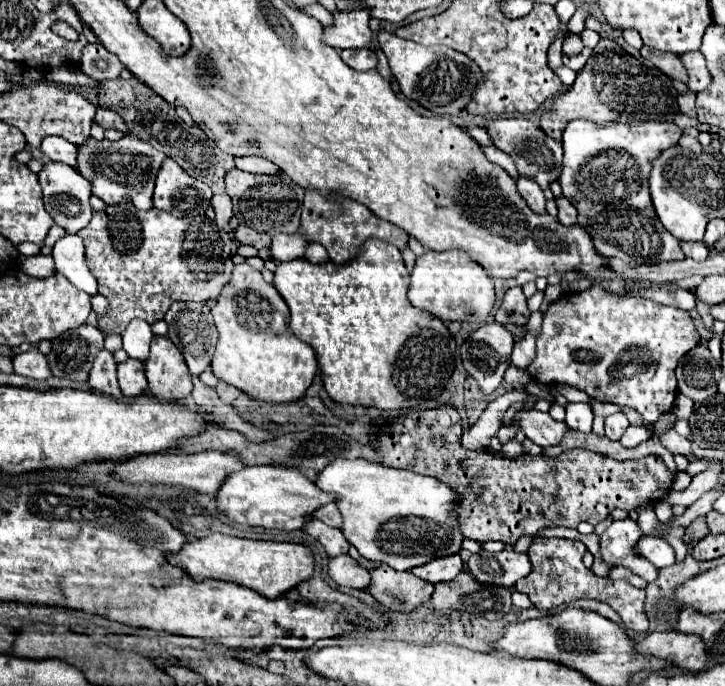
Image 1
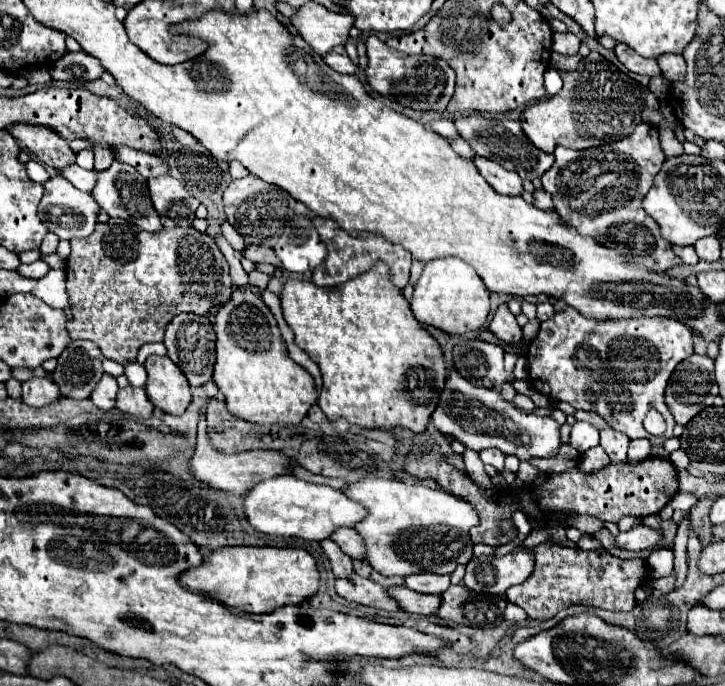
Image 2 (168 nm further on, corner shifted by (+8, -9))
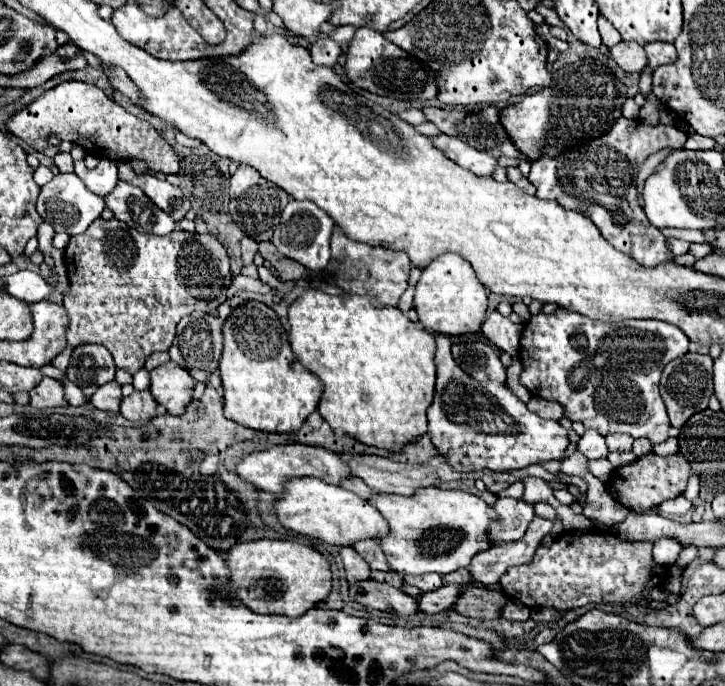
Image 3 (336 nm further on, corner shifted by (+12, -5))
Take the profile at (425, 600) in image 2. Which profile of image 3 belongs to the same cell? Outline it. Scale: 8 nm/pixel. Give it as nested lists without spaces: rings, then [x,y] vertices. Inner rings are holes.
[[[450,584],[450,586],[440,586],[434,592],[426,592],[418,598],[418,606],[422,612],[426,614],[436,614],[436,612],[444,612],[444,610],[452,610],[456,604],[456,598],[460,596],[462,586],[458,584]]]

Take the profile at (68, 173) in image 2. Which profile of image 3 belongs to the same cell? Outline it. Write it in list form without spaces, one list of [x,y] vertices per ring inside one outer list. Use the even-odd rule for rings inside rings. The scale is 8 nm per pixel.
[[[102,158],[100,164],[94,170],[88,170],[84,166],[84,160],[76,160],[74,162],[74,172],[84,180],[88,190],[92,190],[98,196],[110,194],[116,188],[116,182],[118,182],[116,162],[106,160],[106,158]]]

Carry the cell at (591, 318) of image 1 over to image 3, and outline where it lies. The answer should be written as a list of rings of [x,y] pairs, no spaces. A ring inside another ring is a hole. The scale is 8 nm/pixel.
[[[556,308],[554,314],[532,316],[520,336],[520,362],[524,366],[520,374],[520,384],[528,388],[532,396],[542,400],[558,402],[564,408],[564,418],[572,422],[582,422],[584,428],[596,430],[602,436],[624,432],[632,438],[648,438],[652,444],[660,444],[668,438],[670,422],[666,406],[658,392],[658,382],[664,366],[688,352],[688,336],[660,320],[622,320],[616,324],[590,320],[566,308]]]

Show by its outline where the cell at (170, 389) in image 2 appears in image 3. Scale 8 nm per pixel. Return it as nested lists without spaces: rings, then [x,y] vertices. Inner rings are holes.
[[[168,362],[164,366],[158,366],[150,372],[152,386],[150,392],[158,404],[162,404],[168,414],[182,416],[192,402],[192,390],[194,390],[194,378],[174,362]]]

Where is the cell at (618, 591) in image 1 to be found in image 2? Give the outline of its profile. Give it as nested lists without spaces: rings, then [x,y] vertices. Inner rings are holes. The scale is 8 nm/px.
[[[544,542],[532,550],[534,572],[524,584],[506,590],[506,598],[526,610],[530,618],[548,620],[556,616],[558,610],[572,604],[588,604],[612,612],[630,612],[636,604],[634,590],[648,578],[648,570],[642,558],[620,560],[612,554],[584,552],[570,546],[558,546]]]

